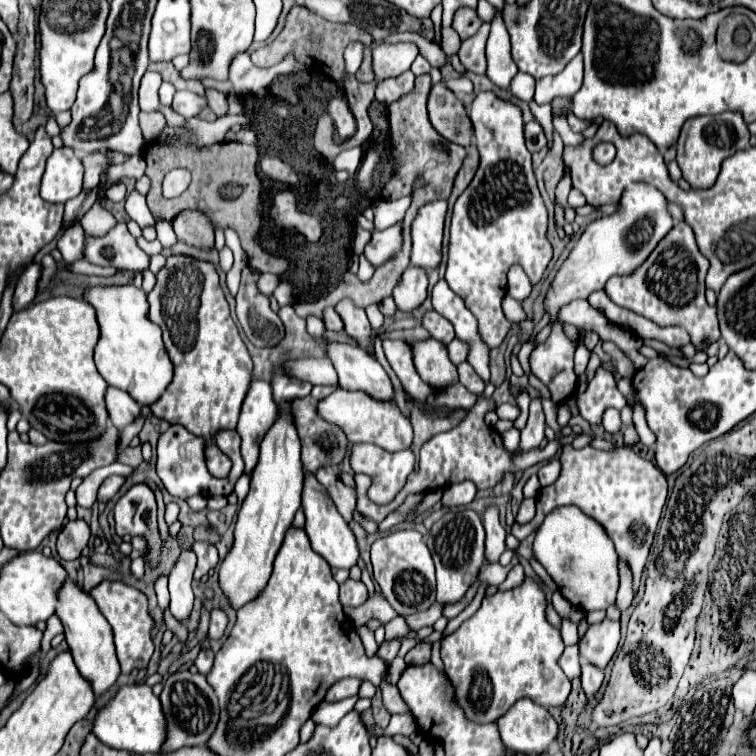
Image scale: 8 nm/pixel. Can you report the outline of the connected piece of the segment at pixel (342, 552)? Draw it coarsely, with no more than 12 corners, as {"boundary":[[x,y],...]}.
{"boundary":[[305,474],[305,530],[331,568],[359,560],[353,530]]}

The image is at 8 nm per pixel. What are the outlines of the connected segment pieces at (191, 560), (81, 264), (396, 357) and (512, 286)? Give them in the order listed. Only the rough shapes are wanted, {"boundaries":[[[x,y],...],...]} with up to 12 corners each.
{"boundaries":[[[183,550],[169,576],[169,608],[185,620],[193,608],[195,552]],[[77,260],[71,268],[87,276],[115,276],[117,268],[93,266],[87,260]],[[383,340],[389,366],[405,392],[427,400],[435,392],[413,362],[407,342]],[[511,268],[507,294],[523,302],[531,282],[521,268]]]}

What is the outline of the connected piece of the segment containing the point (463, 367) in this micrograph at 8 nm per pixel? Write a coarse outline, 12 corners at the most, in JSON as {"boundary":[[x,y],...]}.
{"boundary":[[467,362],[459,364],[459,382],[479,394],[485,382]]}

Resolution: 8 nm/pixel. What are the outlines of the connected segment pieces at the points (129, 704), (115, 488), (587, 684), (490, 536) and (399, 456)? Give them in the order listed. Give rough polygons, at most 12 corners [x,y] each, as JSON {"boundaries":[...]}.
{"boundaries":[[[147,684],[119,688],[93,734],[115,750],[161,754],[167,720]],[[109,476],[97,500],[109,502],[125,484],[125,476]],[[583,664],[583,690],[593,700],[603,684],[603,672]],[[497,508],[483,514],[485,566],[499,562],[507,550],[507,532]],[[355,444],[351,466],[389,504],[413,472],[411,450]]]}

